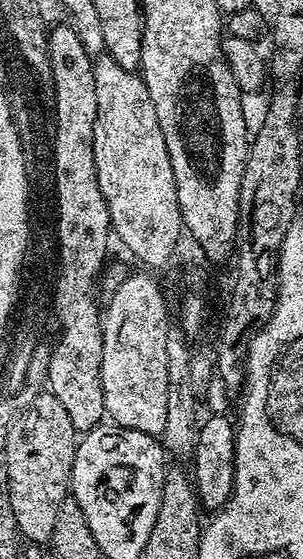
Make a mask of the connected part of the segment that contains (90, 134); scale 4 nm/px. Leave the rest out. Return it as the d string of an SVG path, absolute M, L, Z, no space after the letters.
M65 24L51 27L47 35L50 40L50 64L53 74L53 96L55 98L57 139L57 157L59 158L61 207L58 210L59 224L58 261L65 275L60 284L59 309L55 315L60 319L60 338L55 339L50 358L50 372L46 379L47 389L58 396L62 408L70 416L70 424L78 432L93 430L105 421L104 397L102 396L102 344L104 327L102 308L96 304L96 281L100 278L100 269L104 266L104 257L108 254L108 237L113 237L112 221L102 188L98 184L98 172L94 160L94 124L98 116L98 92L94 92L94 58L88 55L84 42L76 30Z

